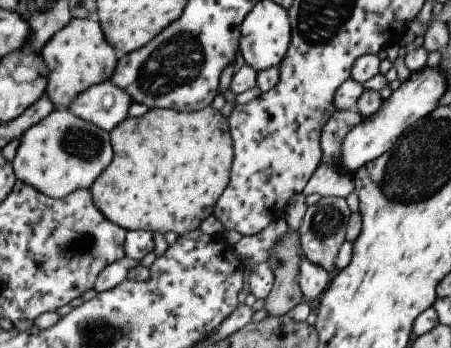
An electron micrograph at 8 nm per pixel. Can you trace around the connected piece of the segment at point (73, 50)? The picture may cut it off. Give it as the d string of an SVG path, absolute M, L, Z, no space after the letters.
M94 17L71 19L43 44L39 56L47 70L47 88L44 94L51 100L53 108L67 106L79 92L109 81L118 60L118 54L105 42Z

